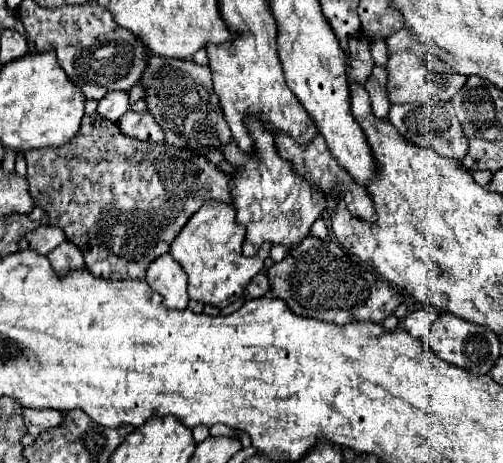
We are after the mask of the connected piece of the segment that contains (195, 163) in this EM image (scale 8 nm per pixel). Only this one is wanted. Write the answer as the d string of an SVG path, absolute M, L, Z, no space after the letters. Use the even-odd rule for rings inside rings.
M87 114L77 138L67 142L67 146L55 150L29 150L25 152L25 158L29 190L37 204L47 212L49 226L61 228L67 240L75 242L81 250L85 266L93 274L109 280L145 278L149 264L157 256L169 252L169 246L179 236L181 228L207 200L231 204L229 176L207 158L167 142L151 144L129 138L121 132L119 124L109 122L99 114ZM111 216L121 216L121 234L99 234Z

